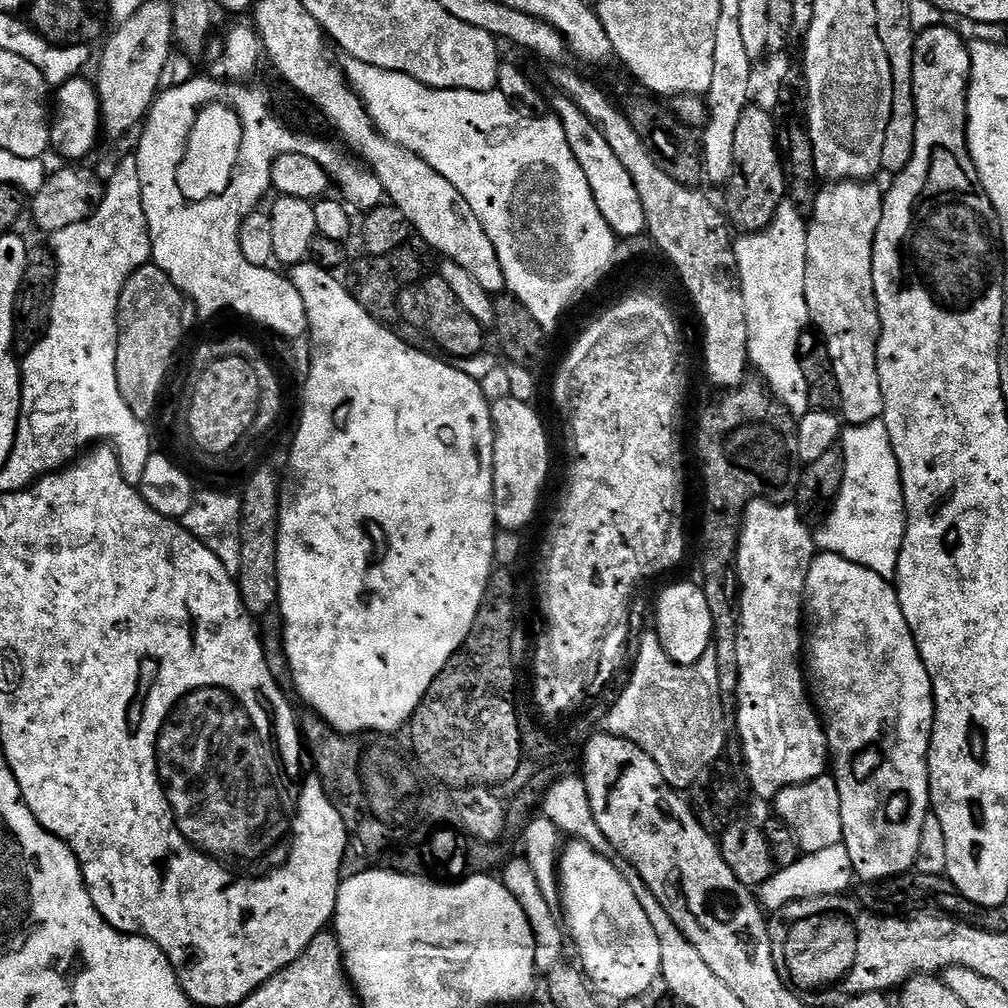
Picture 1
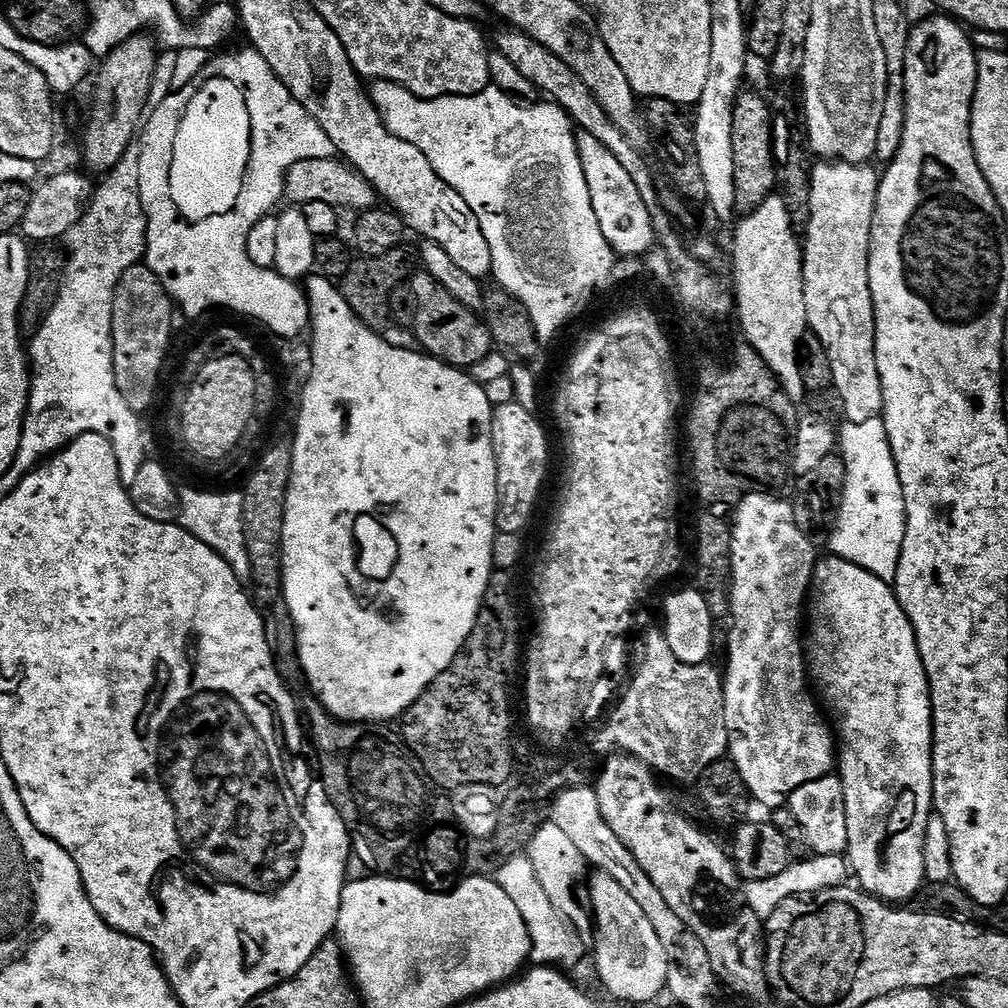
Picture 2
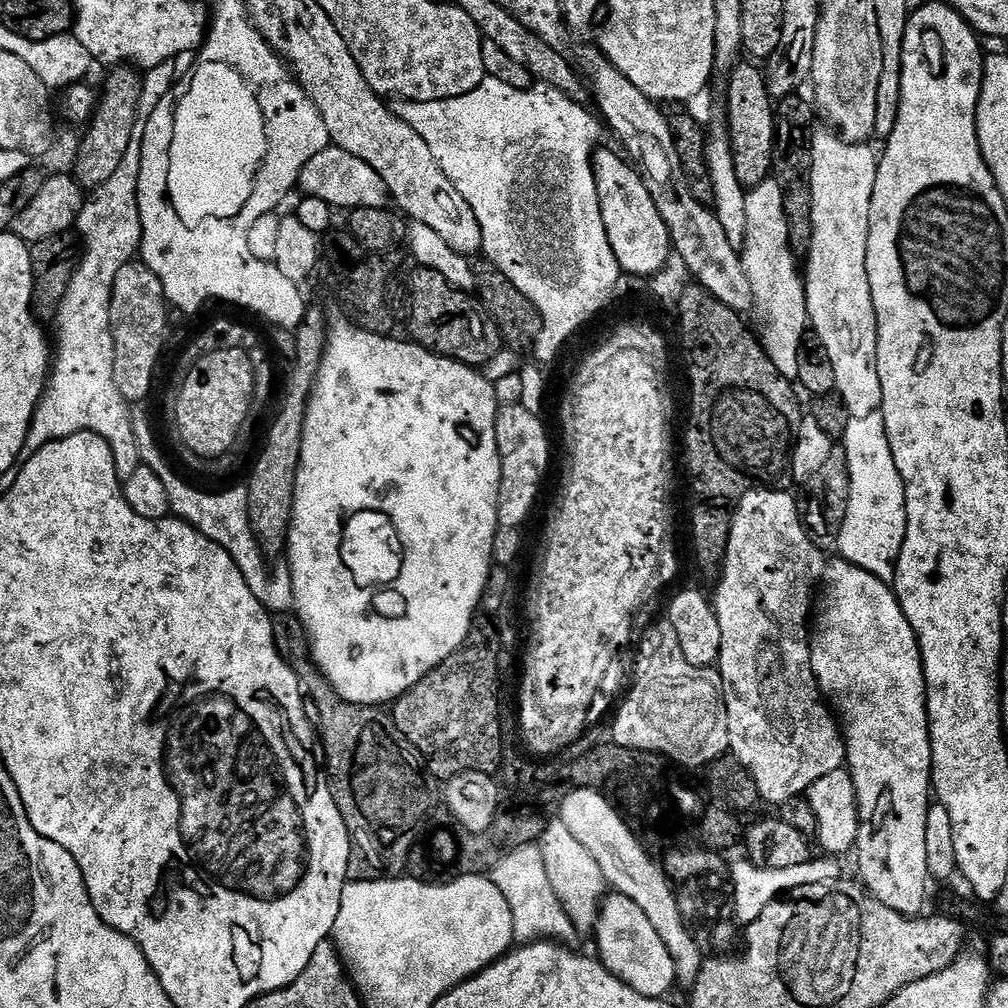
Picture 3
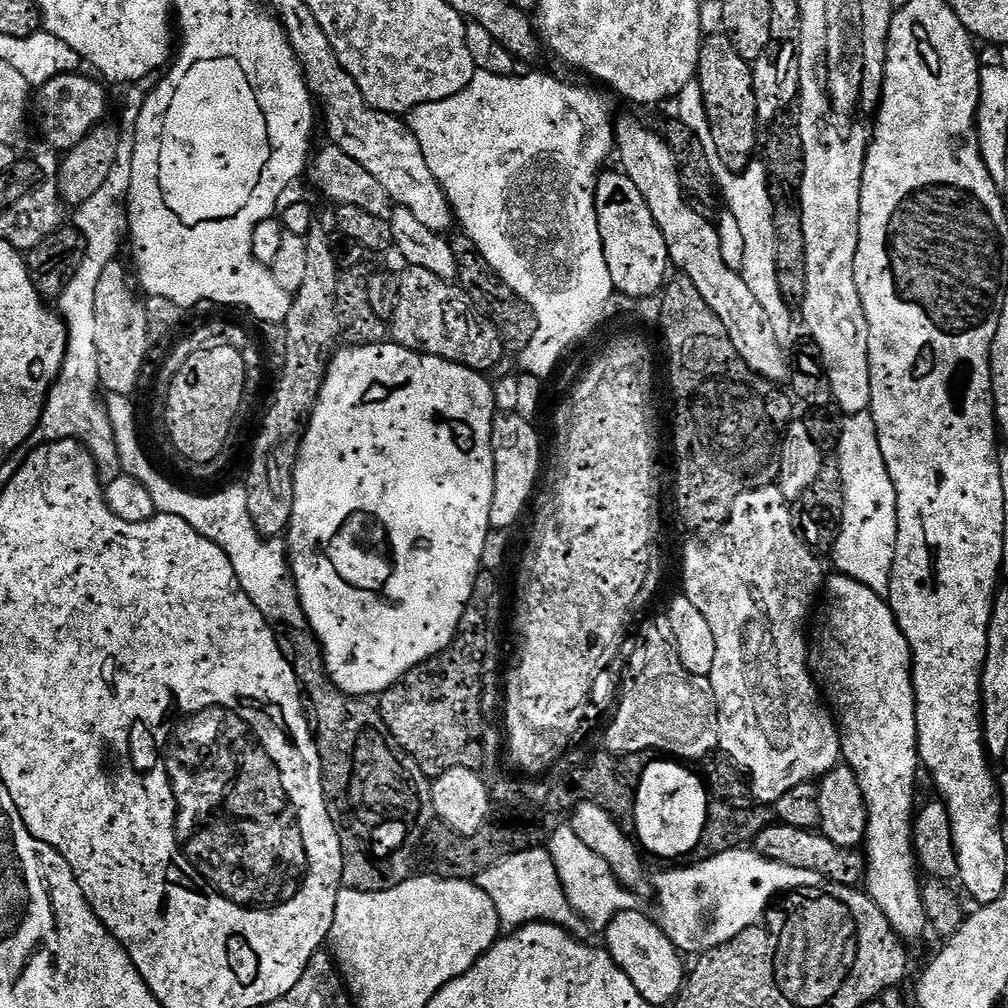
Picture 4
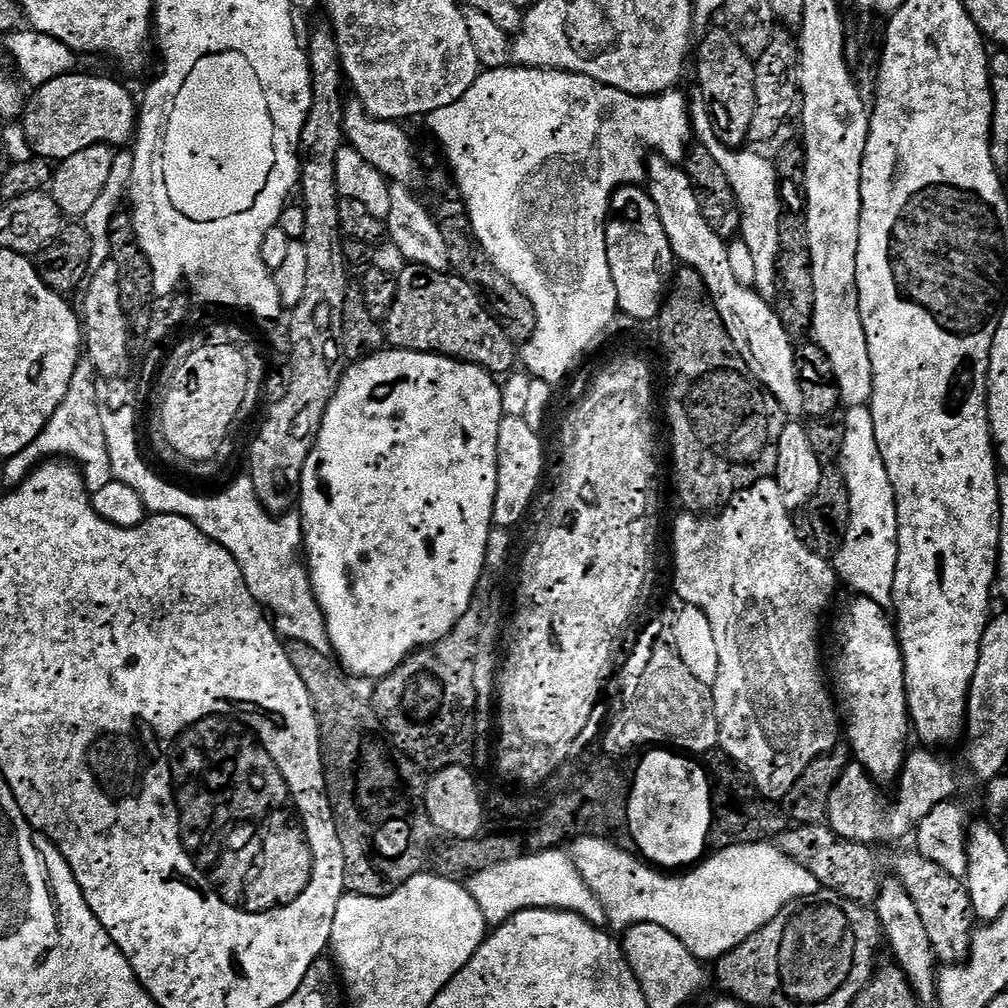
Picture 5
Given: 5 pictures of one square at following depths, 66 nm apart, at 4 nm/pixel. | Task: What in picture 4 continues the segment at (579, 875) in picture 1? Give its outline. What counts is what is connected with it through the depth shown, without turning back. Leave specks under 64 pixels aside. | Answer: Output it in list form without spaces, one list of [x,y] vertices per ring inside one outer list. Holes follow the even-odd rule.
[[[636,911],[620,912],[606,926],[608,953],[612,955],[616,965],[628,975],[630,982],[634,982],[638,994],[642,994],[646,1002],[650,1002],[653,1006],[671,1005],[684,986],[685,957],[653,917],[652,921],[650,917]]]

